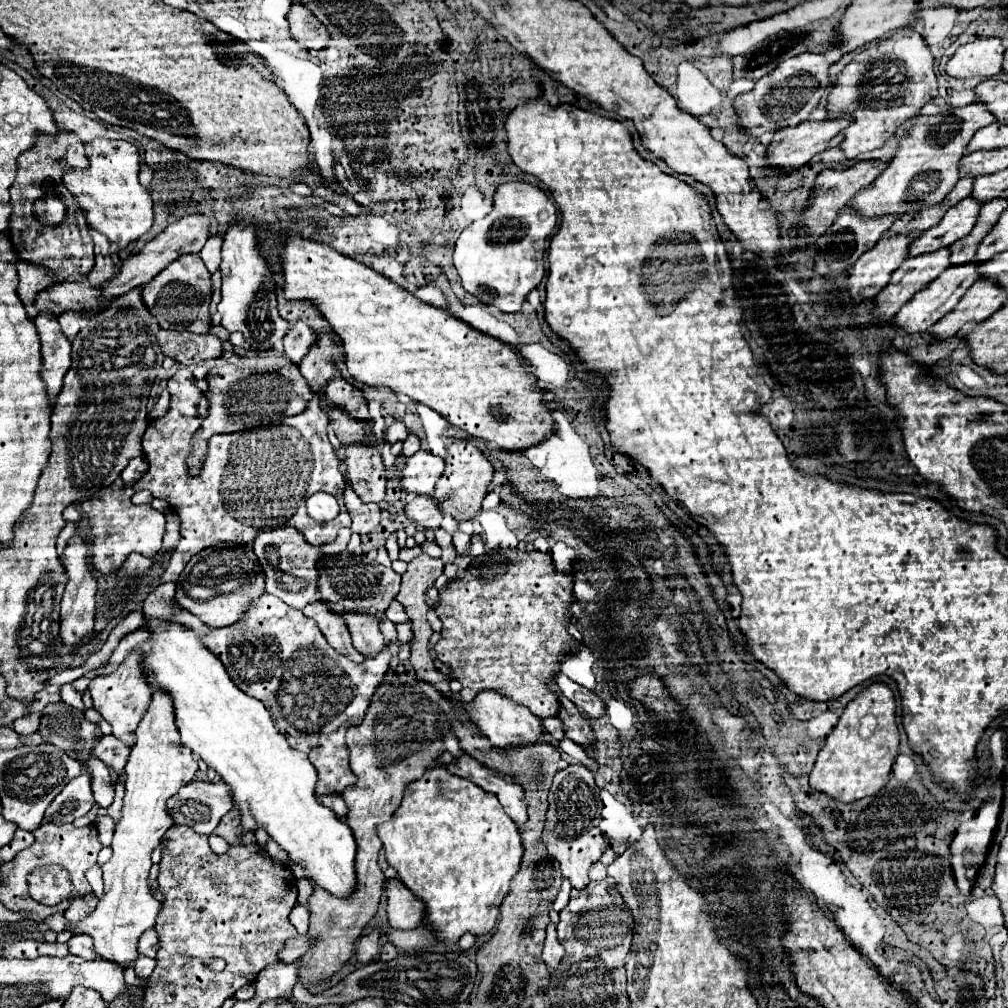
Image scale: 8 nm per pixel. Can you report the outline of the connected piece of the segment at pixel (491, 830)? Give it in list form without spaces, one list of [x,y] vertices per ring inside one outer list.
[[[440,765],[432,767],[422,779],[408,785],[392,819],[378,827],[378,837],[384,845],[386,861],[398,871],[398,879],[424,903],[426,915],[422,923],[432,927],[438,943],[452,947],[464,933],[482,937],[496,927],[500,905],[510,893],[510,881],[520,869],[524,851],[520,831],[504,813],[496,795],[486,793],[468,779],[448,773]]]

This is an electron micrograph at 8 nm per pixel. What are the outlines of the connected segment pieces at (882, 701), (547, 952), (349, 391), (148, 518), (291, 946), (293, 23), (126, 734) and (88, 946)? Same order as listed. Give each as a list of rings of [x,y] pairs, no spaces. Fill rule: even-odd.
[[[872,683],[852,699],[818,753],[816,765],[810,773],[810,787],[840,803],[852,803],[876,795],[888,783],[898,755],[898,727],[894,713],[894,693],[884,683]]]
[[[550,923],[546,943],[544,943],[544,951],[542,951],[542,959],[548,965],[548,969],[556,969],[558,963],[562,961],[562,957],[564,957],[564,947],[560,945],[560,941],[556,937],[556,925]]]
[[[332,379],[332,381],[328,383],[324,395],[326,395],[326,403],[328,403],[330,407],[340,407],[340,409],[344,409],[352,419],[372,423],[372,417],[370,417],[368,407],[366,407],[364,393],[358,391],[356,387],[352,387],[350,383],[346,383],[344,379]]]
[[[124,487],[114,493],[106,493],[98,499],[80,505],[80,511],[90,521],[92,531],[92,567],[100,573],[112,573],[122,567],[130,553],[142,553],[144,557],[154,557],[162,549],[164,537],[164,513],[152,509],[150,505],[134,505],[130,499],[134,495],[132,487]]]
[[[294,935],[294,937],[290,937],[286,943],[284,943],[284,947],[282,947],[282,951],[278,951],[278,959],[282,961],[282,963],[292,963],[292,961],[296,961],[300,955],[304,955],[304,951],[308,949],[308,939],[304,937],[304,935]]]
[[[294,3],[290,13],[288,13],[288,23],[290,23],[290,35],[302,43],[306,49],[326,49],[330,35],[320,27],[320,21],[300,3]]]
[[[134,649],[130,651],[130,655],[126,657],[126,661],[110,675],[98,676],[90,681],[90,695],[94,699],[94,709],[112,725],[112,735],[116,739],[120,739],[122,743],[128,743],[128,747],[134,747],[136,737],[134,731],[138,727],[138,723],[144,717],[144,709],[148,709],[150,701],[152,701],[152,687],[148,687],[144,683],[144,679],[140,679],[140,663],[136,663],[136,651],[142,649]]]
[[[74,935],[70,941],[68,941],[68,945],[70,945],[70,953],[74,953],[74,955],[78,955],[78,957],[82,957],[82,959],[94,959],[96,955],[94,955],[94,949],[92,949],[92,941],[88,939],[88,935]]]

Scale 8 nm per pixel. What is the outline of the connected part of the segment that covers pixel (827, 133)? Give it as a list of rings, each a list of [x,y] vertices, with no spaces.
[[[826,119],[826,121],[804,121],[796,127],[786,127],[774,133],[768,145],[766,167],[792,173],[806,165],[816,153],[828,149],[832,137],[836,137],[850,119]]]

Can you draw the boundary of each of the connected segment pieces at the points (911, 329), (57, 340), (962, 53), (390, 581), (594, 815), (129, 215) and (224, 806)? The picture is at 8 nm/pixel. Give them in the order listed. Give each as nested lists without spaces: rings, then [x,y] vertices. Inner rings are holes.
[[[968,263],[964,267],[948,267],[948,271],[940,273],[930,285],[920,289],[892,319],[892,325],[906,331],[906,333],[924,333],[928,327],[932,327],[936,321],[940,321],[946,313],[954,309],[954,305],[962,299],[962,295],[978,281],[978,263]]]
[[[40,313],[40,317],[34,319],[38,335],[40,335],[40,353],[42,353],[42,379],[46,383],[48,403],[54,405],[56,395],[62,389],[62,379],[66,371],[70,369],[70,341],[64,339],[58,319],[52,319],[52,315]]]
[[[976,37],[972,43],[962,45],[954,57],[946,63],[946,73],[956,79],[968,79],[968,77],[994,77],[1002,71],[1002,53],[1004,45],[998,37]]]
[[[322,555],[318,565],[318,593],[320,601],[328,605],[332,613],[368,613],[378,615],[384,613],[394,601],[400,589],[400,575],[394,573],[392,567],[384,567],[378,563],[364,565],[354,559],[354,555]]]
[[[556,785],[548,795],[550,807],[546,813],[546,827],[542,833],[542,841],[546,843],[548,855],[560,863],[564,879],[568,879],[574,889],[584,889],[590,883],[588,869],[606,851],[606,841],[598,829],[600,811],[602,811],[602,801],[598,791],[600,789],[596,787],[584,787],[582,791],[582,787],[562,789]]]
[[[96,139],[94,153],[88,157],[88,171],[68,171],[64,185],[86,211],[86,221],[92,229],[106,235],[118,251],[126,249],[128,243],[148,233],[152,227],[152,199],[150,193],[140,185],[140,157],[138,149],[128,141]]]
[[[192,781],[168,801],[176,825],[188,825],[204,835],[210,835],[232,807],[232,791],[224,781]]]

